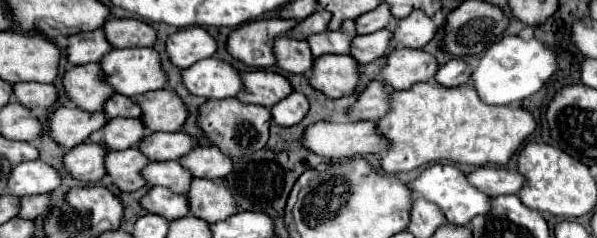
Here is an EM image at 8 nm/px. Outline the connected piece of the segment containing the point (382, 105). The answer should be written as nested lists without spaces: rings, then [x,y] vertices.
[[[371,81],[347,109],[347,115],[353,121],[377,121],[385,115],[385,111],[389,111],[389,87],[379,81]]]

